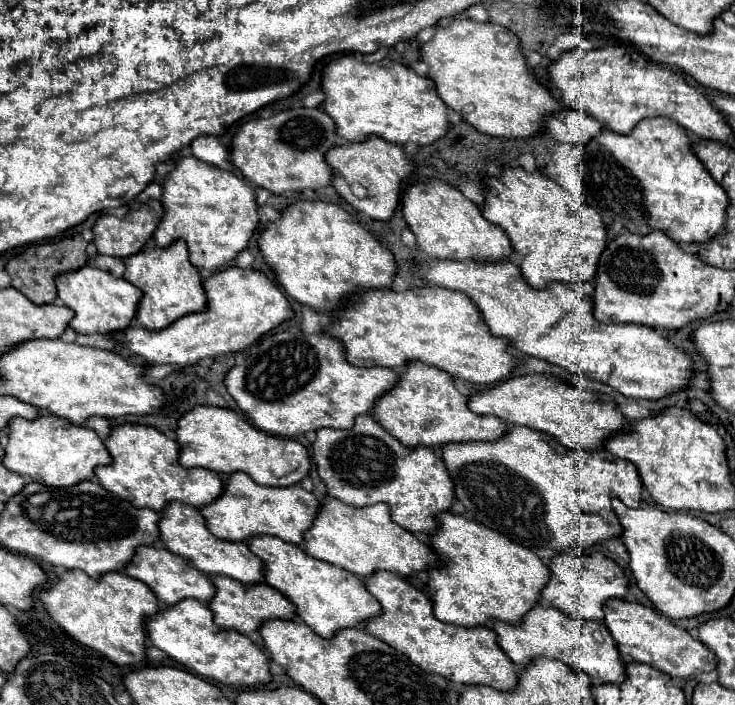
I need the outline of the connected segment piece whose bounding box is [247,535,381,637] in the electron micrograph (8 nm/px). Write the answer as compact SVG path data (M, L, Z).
M255 535L247 541L247 545L265 565L265 583L281 591L295 605L297 617L321 637L333 637L339 629L357 627L381 611L381 605L365 591L359 577L339 569L337 565L309 557L295 543L287 543L271 535Z

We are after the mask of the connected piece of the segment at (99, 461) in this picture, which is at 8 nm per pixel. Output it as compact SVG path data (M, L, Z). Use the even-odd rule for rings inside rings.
M39 415L33 421L11 419L9 443L3 465L17 475L29 477L47 487L71 487L79 481L91 479L97 465L109 465L111 455L97 433L85 425L73 425L57 415Z

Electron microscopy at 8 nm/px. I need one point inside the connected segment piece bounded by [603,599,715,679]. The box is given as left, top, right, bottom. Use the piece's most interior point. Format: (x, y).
(642, 634)

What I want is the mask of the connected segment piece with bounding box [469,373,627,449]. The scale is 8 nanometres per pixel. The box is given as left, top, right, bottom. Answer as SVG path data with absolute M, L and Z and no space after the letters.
M539 373L511 377L487 387L485 391L475 391L469 397L469 409L479 415L495 415L507 425L523 425L549 433L567 449L599 449L603 447L607 435L617 433L623 429L623 425L627 425L609 395L605 399L605 395L597 395Z

